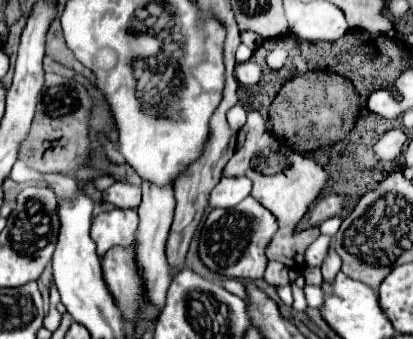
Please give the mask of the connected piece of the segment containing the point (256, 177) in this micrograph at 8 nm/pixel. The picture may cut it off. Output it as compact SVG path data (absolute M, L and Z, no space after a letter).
M250 111L246 125L238 131L236 151L234 151L232 159L230 159L230 163L226 165L226 175L244 175L244 177L248 177L248 179L254 183L254 187L252 187L252 197L254 197L256 201L260 201L268 211L272 211L272 215L274 215L276 221L278 221L278 231L274 233L272 241L270 241L268 247L266 247L266 257L268 257L270 261L280 261L280 263L284 263L286 267L296 269L296 271L298 271L298 269L304 269L304 267L306 267L306 263L304 263L304 251L306 251L306 247L320 235L320 231L318 231L318 229L304 229L304 231L298 231L298 233L296 233L296 223L304 217L304 213L308 211L310 203L318 197L320 189L324 187L324 183L326 183L326 179L328 179L328 173L326 173L316 161L312 161L312 159L308 159L308 157L302 157L300 153L294 153L284 141L274 139L274 135L266 129L266 119L264 119L258 111Z

